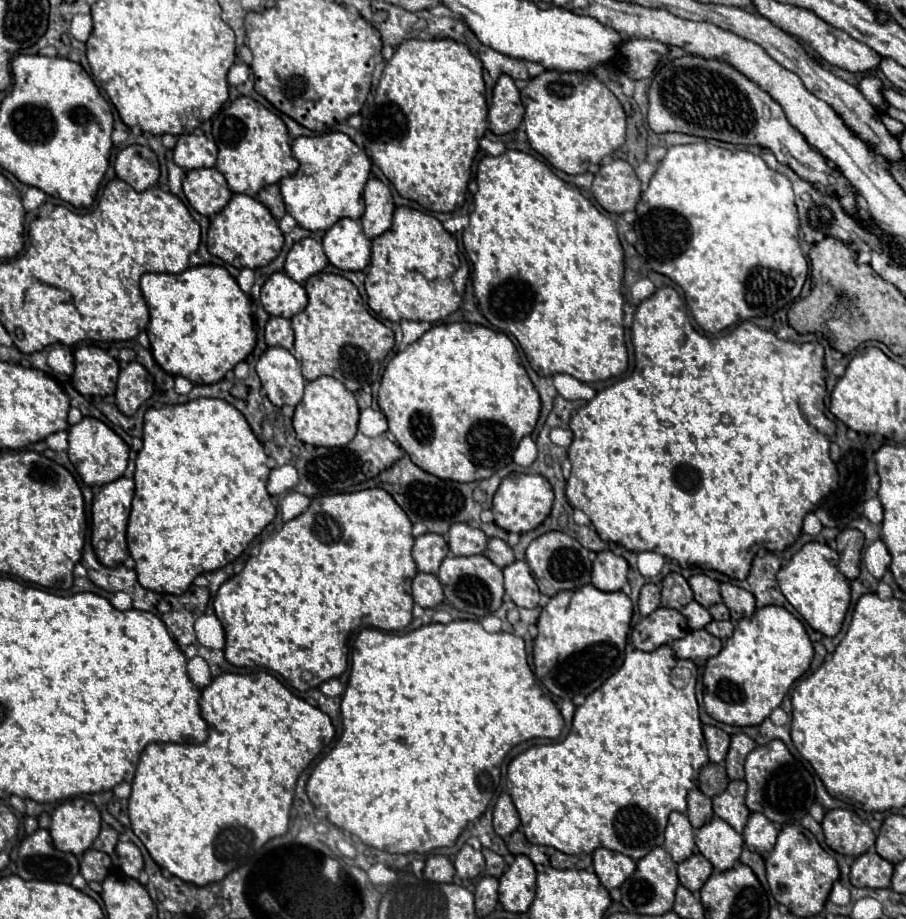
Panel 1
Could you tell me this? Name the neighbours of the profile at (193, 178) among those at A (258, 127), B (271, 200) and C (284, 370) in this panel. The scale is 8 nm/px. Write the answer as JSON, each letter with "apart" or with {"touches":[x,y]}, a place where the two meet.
{"A":{"touches":[225,178]},"B":"apart","C":"apart"}

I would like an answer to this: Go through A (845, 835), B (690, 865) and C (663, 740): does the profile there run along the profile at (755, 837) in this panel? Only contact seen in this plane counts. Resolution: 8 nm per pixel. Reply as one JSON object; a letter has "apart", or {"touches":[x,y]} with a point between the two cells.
{"A":"apart","B":"apart","C":"apart"}

